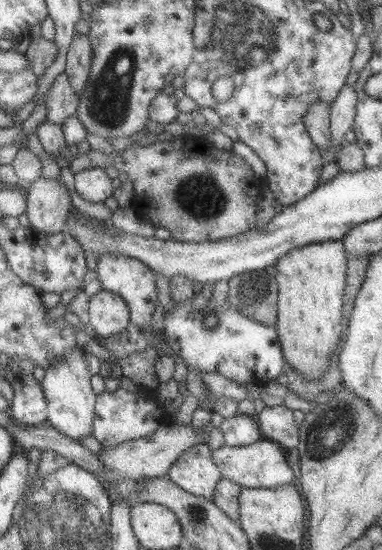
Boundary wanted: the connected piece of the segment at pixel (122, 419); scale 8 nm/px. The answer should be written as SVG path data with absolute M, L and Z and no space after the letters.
M119 387L115 391L103 391L97 395L92 435L103 447L114 447L126 440L145 438L159 430L160 426L176 423L176 413L167 409L172 401L161 399L155 393L137 390L132 393Z

